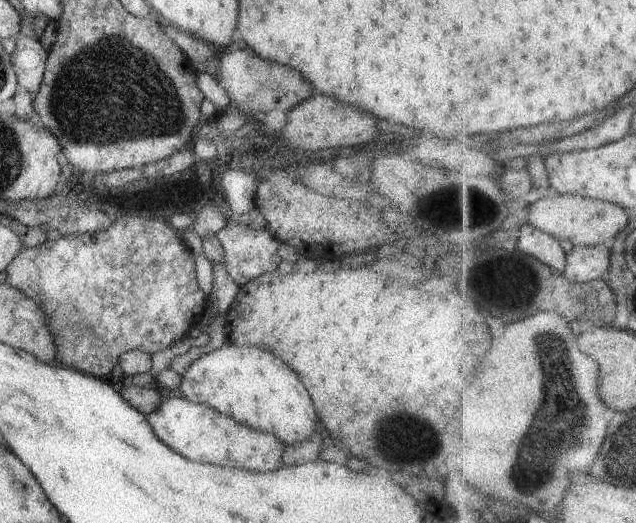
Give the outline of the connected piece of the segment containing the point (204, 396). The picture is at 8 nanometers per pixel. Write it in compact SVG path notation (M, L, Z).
M225 340L219 349L197 358L179 376L178 389L183 392L183 398L194 403L210 406L218 413L231 417L239 425L248 426L259 433L267 432L275 438L279 438L279 442L287 442L287 444L295 444L295 442L301 442L301 440L317 437L315 412L313 412L313 404L309 400L307 390L301 386L297 376L279 358L269 356L267 352L261 352L259 347L247 345L238 347L231 341Z

